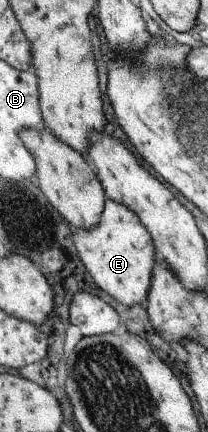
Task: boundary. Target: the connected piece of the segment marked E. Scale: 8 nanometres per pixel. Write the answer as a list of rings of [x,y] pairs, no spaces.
[[[105,199],[98,222],[92,228],[77,228],[71,232],[80,262],[106,294],[126,306],[144,303],[156,252],[148,231],[129,208]]]

